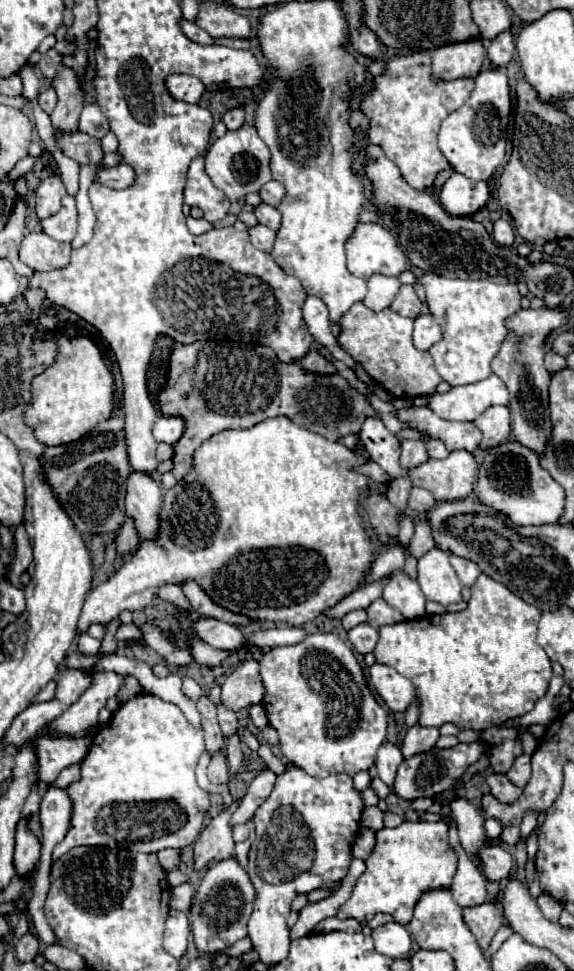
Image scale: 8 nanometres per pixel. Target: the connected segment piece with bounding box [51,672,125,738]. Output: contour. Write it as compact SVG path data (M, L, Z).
M97 672L93 676L91 686L81 694L81 698L71 704L51 726L59 736L85 736L89 734L89 726L97 724L99 710L107 704L111 696L115 696L123 686L125 676L117 672Z

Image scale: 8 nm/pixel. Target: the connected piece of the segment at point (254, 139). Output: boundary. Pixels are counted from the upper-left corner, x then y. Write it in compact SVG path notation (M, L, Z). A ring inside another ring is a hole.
M241 126L235 132L227 132L223 138L215 140L209 152L205 154L205 170L213 184L225 192L231 202L231 214L239 214L245 208L245 196L259 192L263 184L271 180L269 170L269 148L259 138L253 126Z

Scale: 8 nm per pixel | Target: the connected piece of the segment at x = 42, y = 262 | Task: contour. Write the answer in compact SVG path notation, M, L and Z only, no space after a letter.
M31 232L21 242L19 258L33 270L49 272L59 270L69 264L71 256L71 244L57 242L45 232Z

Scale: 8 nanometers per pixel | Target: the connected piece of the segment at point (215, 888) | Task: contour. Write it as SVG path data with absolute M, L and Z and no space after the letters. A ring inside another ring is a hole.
M235 856L219 862L211 862L207 866L207 874L203 876L199 890L189 908L189 922L195 936L195 946L199 952L219 952L233 946L237 940L247 936L247 922L253 912L255 888L251 884L249 874L237 862Z

